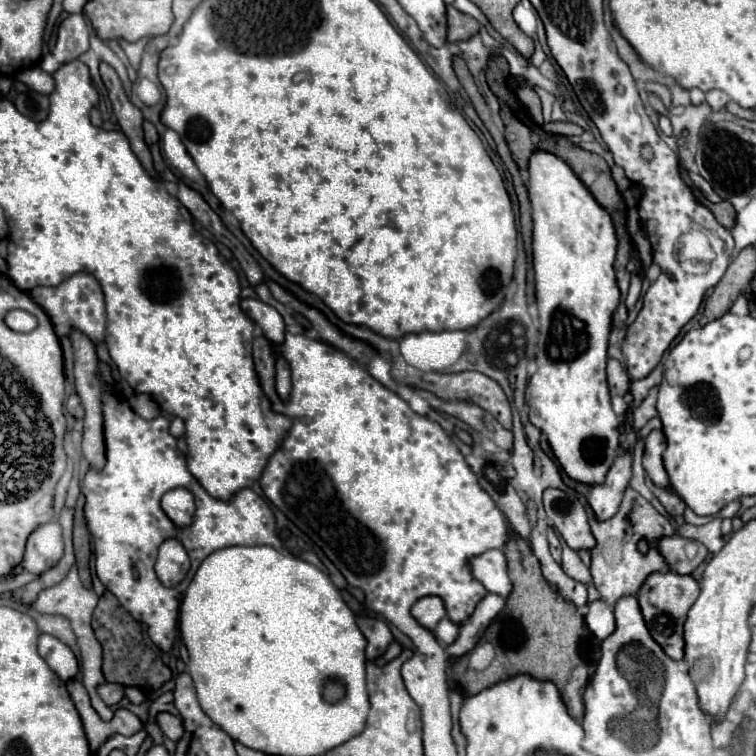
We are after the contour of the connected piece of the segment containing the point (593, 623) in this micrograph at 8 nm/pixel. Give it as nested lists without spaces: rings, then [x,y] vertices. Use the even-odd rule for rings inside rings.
[[[594,601],[588,605],[588,613],[586,613],[586,625],[588,629],[600,639],[604,641],[606,637],[610,637],[616,629],[616,617],[614,617],[614,609],[610,605],[606,605],[604,601]]]

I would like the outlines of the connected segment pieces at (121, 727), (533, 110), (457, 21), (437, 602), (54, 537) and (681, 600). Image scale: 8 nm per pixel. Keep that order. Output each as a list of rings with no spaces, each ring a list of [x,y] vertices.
[[[118,709],[114,713],[114,719],[110,721],[110,725],[112,725],[112,731],[120,733],[120,735],[134,735],[140,729],[144,729],[144,723],[134,713],[130,713],[126,709]]]
[[[520,87],[516,90],[516,95],[518,95],[518,99],[524,103],[523,106],[527,111],[530,111],[530,115],[532,115],[534,121],[536,121],[538,125],[542,125],[542,105],[534,89],[530,87]]]
[[[448,5],[448,43],[468,39],[468,35],[476,33],[476,27],[480,27],[476,19],[472,19],[470,15],[462,15]]]
[[[428,595],[428,597],[418,599],[412,605],[412,615],[416,617],[416,621],[420,625],[424,625],[426,629],[432,631],[438,625],[438,621],[446,617],[446,607],[444,607],[444,601],[440,597]]]
[[[56,521],[44,523],[30,533],[22,567],[34,575],[40,575],[46,569],[54,567],[60,561],[62,553],[64,553],[64,543],[60,525]]]
[[[674,571],[652,573],[644,581],[642,589],[638,591],[638,603],[640,603],[642,615],[644,615],[644,621],[648,625],[648,631],[652,635],[652,639],[674,661],[684,659],[684,621],[686,621],[688,609],[698,599],[698,593],[700,593],[698,581],[694,581],[690,575],[678,575]]]

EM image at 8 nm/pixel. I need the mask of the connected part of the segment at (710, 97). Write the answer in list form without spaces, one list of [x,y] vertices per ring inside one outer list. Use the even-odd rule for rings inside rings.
[[[710,89],[710,91],[706,93],[706,101],[710,103],[710,107],[712,107],[714,111],[718,111],[718,109],[722,109],[722,107],[730,101],[730,97],[728,97],[726,93],[722,93],[720,89]]]

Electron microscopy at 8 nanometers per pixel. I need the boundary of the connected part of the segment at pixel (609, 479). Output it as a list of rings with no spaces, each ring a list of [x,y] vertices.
[[[622,451],[616,457],[614,465],[610,467],[604,483],[594,485],[588,495],[588,503],[596,511],[598,519],[610,519],[618,511],[622,493],[630,483],[630,475],[632,475],[632,451]]]

